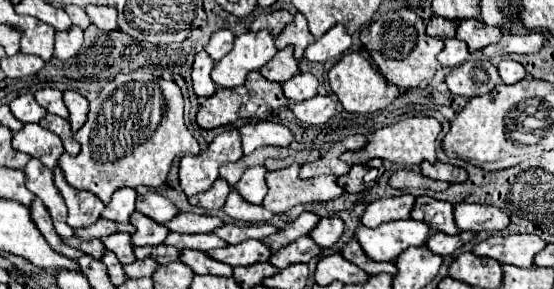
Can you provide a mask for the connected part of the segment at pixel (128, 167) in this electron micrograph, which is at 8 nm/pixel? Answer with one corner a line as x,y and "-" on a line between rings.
128,72
126,76
116,76
116,82
102,88
98,100
90,102
90,112
86,124
74,134
74,140
80,142
82,150
78,156
62,154
58,166
64,170
66,182
78,190
88,190
96,194
104,204
110,202
110,196
124,186
148,186
158,188
166,182
172,160
180,154
198,154
198,142
184,126
184,98
180,88
172,80
152,78
146,72

